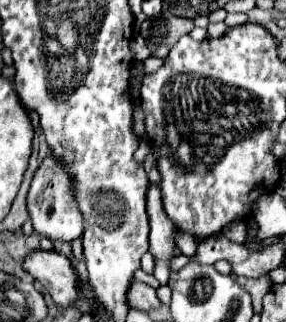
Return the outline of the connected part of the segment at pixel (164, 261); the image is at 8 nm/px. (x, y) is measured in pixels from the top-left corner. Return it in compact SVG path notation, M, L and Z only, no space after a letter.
M151 185L147 193L147 213L151 217L151 233L149 241L151 247L149 251L155 257L155 279L161 285L167 285L169 275L171 275L171 259L175 257L175 235L173 235L173 223L163 211L163 201L161 201L161 191Z

